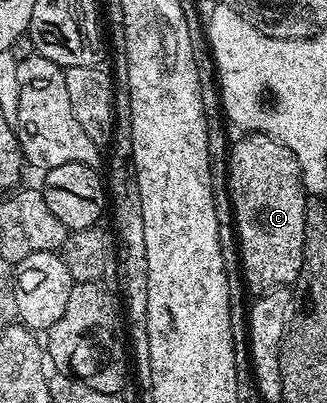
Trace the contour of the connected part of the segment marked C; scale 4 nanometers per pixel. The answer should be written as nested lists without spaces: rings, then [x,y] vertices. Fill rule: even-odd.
[[[251,132],[239,137],[238,141],[234,140],[229,145],[227,186],[230,187],[231,206],[234,207],[238,252],[242,257],[241,278],[249,291],[251,288],[254,294],[261,294],[293,285],[293,280],[301,277],[308,193],[302,185],[300,162],[296,162],[296,154],[292,154],[288,146],[265,136],[263,132]]]

